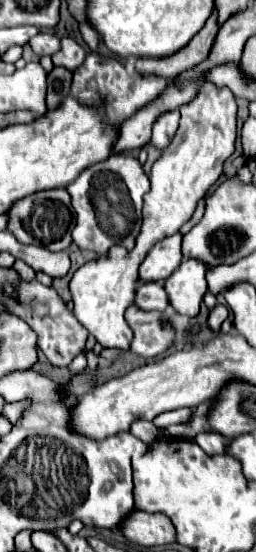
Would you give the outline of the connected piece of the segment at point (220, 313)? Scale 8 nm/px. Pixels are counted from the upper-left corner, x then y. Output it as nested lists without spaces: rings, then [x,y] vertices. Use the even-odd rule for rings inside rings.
[[[218,303],[218,305],[210,311],[208,327],[210,327],[210,329],[214,329],[214,331],[220,331],[220,325],[222,325],[222,321],[224,321],[226,317],[228,317],[228,309],[226,309],[226,305]]]

